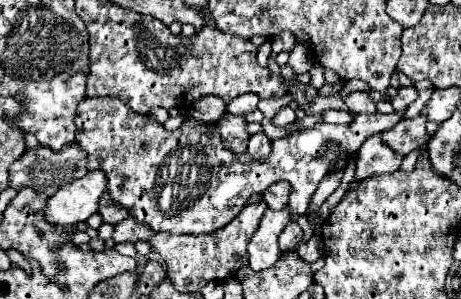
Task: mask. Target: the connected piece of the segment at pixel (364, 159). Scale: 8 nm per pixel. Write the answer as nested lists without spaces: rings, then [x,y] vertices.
[[[374,135],[366,139],[366,143],[358,151],[356,159],[356,173],[352,187],[358,187],[360,181],[372,177],[372,175],[384,175],[384,173],[394,173],[402,163],[402,157],[394,153],[386,143],[382,143],[380,135]]]

